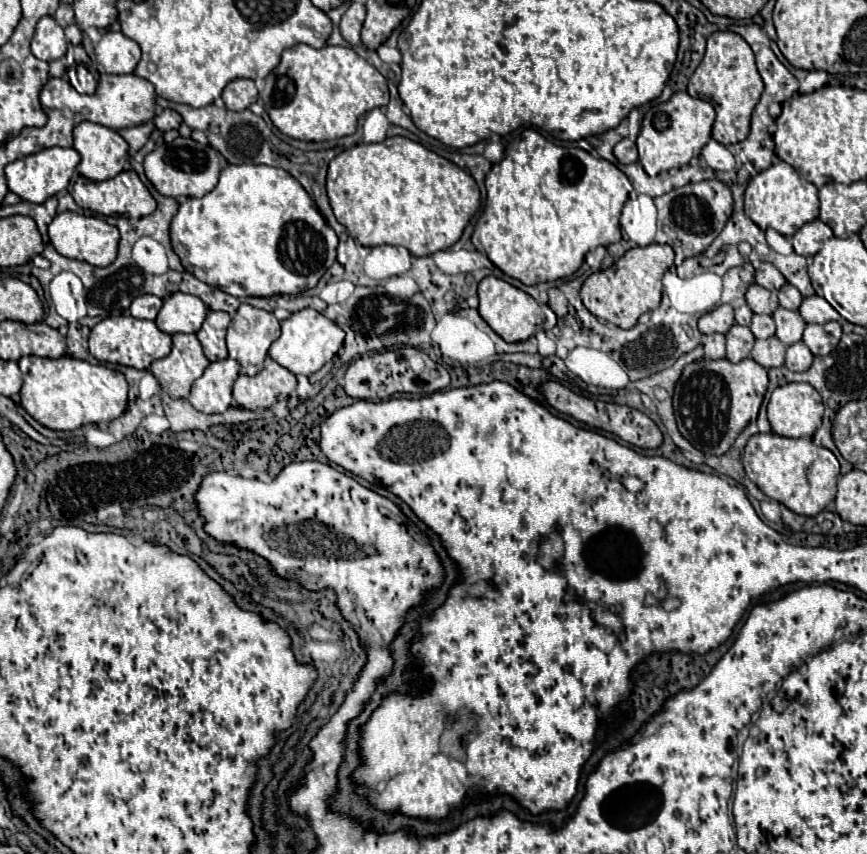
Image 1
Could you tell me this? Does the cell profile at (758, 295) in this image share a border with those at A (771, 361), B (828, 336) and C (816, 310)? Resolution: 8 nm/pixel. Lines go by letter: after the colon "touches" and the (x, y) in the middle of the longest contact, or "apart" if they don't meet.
A: apart
B: apart
C: apart

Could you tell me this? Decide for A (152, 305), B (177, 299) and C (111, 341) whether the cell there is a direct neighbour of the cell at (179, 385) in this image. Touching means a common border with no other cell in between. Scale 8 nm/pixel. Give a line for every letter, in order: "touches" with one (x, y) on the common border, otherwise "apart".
A: apart
B: touches (183, 332)
C: touches (166, 355)

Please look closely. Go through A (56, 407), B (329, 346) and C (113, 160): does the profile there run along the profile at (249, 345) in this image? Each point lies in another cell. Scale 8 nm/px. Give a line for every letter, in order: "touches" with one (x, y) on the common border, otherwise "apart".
A: apart
B: touches (275, 340)
C: apart

